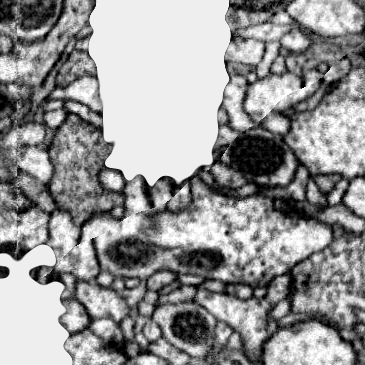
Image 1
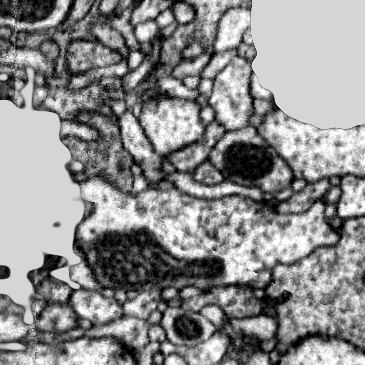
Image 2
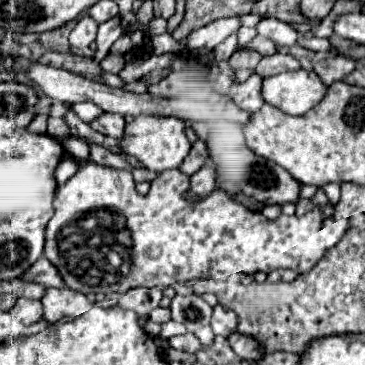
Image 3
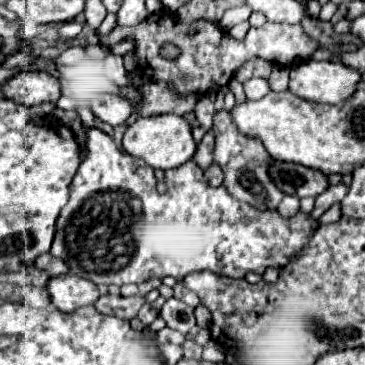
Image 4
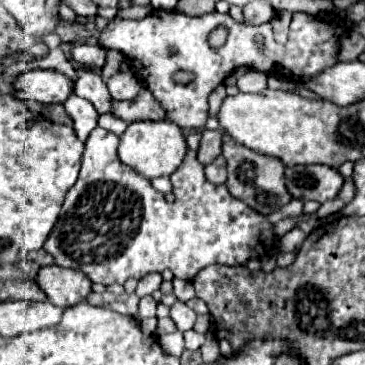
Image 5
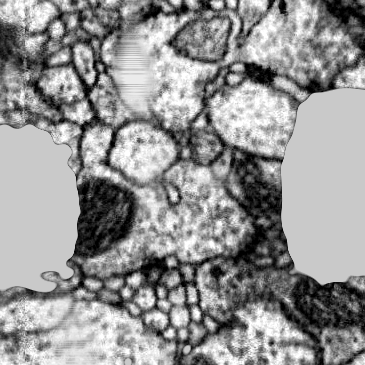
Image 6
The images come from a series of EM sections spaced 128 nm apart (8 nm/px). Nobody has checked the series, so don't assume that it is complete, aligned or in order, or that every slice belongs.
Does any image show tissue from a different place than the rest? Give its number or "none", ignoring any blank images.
none

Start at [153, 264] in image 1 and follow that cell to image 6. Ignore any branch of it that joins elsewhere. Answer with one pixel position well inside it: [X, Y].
[109, 226]

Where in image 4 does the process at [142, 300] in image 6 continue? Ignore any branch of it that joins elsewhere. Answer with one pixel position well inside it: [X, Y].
[148, 315]

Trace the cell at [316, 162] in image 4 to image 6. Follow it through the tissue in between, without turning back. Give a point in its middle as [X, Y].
[265, 123]

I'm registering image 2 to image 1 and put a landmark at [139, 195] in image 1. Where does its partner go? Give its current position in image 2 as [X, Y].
[137, 185]

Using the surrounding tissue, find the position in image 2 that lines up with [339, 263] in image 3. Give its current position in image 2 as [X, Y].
[315, 266]

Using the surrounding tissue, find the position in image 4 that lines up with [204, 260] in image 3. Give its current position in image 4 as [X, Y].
[218, 254]

